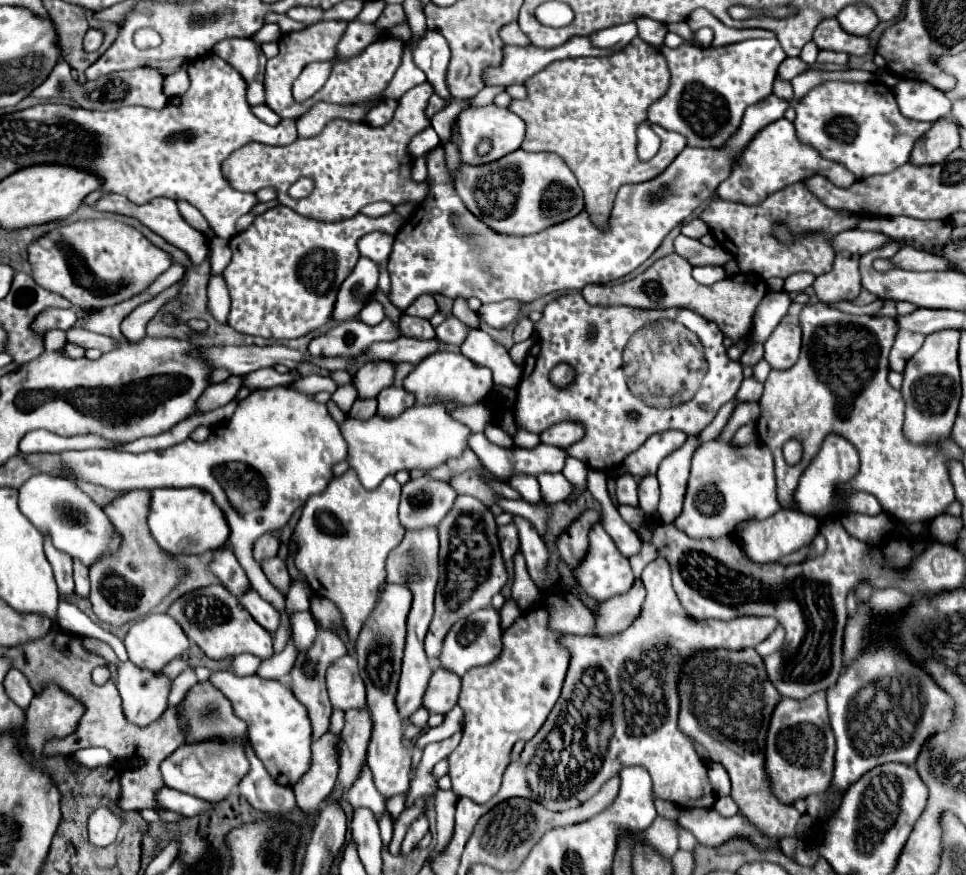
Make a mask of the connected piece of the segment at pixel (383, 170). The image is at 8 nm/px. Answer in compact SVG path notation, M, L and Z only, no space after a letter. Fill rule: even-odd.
M430 82L408 90L408 94L400 98L394 122L388 122L382 128L374 128L366 122L334 118L318 136L296 138L288 146L266 146L260 142L250 142L238 148L230 156L230 160L222 164L222 170L226 172L226 178L230 180L230 184L234 184L234 188L242 192L274 188L278 192L276 200L282 206L288 206L306 218L324 222L352 218L360 212L362 206L372 202L390 202L394 208L408 202L420 204L428 196L430 186L428 182L412 180L412 157L408 154L408 144L418 132L430 126L426 106L432 94L434 88ZM300 178L312 178L314 190L308 198L292 200L288 196L288 188Z

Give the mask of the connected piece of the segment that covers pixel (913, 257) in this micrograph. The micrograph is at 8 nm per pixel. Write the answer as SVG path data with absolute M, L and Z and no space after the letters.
M902 246L890 260L878 258L874 262L874 268L878 272L888 272L894 268L900 268L900 270L950 270L950 264L942 256L934 256L934 254L920 252L910 246Z

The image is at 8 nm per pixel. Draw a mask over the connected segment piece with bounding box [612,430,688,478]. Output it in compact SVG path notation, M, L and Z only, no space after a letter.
M668 430L662 434L652 434L638 450L634 450L630 456L626 456L626 460L622 462L622 466L618 470L612 472L612 476L616 478L616 474L632 474L632 476L648 476L648 474L656 474L660 462L670 456L674 450L678 450L684 442L688 440L688 434L680 432L680 430Z

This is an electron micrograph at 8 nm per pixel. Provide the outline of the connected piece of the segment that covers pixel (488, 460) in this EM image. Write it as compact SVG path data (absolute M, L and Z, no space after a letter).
M484 432L474 434L470 438L470 448L476 452L476 456L482 460L484 468L498 480L510 480L514 476L526 474L526 476L540 476L544 472L560 472L564 468L564 460L566 460L566 450L562 448L554 448L554 446L536 446L536 448L520 448L520 446L512 446L512 448L504 448L498 444L492 444Z

